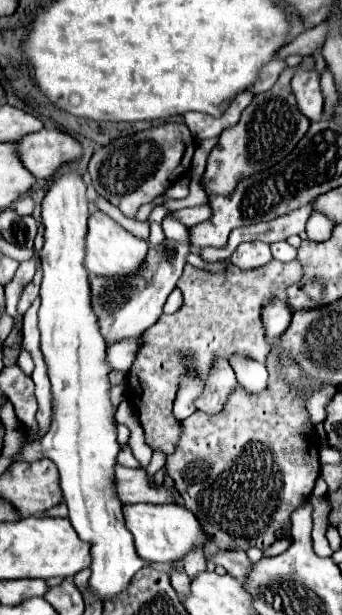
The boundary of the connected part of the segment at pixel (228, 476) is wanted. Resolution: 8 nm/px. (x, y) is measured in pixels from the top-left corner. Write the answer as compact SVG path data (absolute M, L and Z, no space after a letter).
M270 352L268 354L268 362L266 362L266 368L270 372L270 386L266 392L262 394L248 394L242 386L238 386L236 392L232 392L230 400L226 402L224 410L216 416L190 416L182 422L182 434L180 434L180 440L176 444L176 450L174 454L170 454L168 458L168 466L170 466L170 474L172 474L172 480L176 484L176 490L180 492L180 496L184 498L184 506L196 514L208 542L204 546L204 554L210 558L216 550L248 550L250 546L256 546L260 550L266 550L268 546L272 546L276 540L278 540L278 532L288 532L292 522L290 522L290 516L292 516L292 510L296 510L296 506L304 504L308 500L308 496L312 494L312 488L314 488L314 482L320 474L320 462L318 462L318 446L320 446L320 440L318 436L314 434L314 426L308 422L308 414L302 406L302 400L280 380L278 376L278 354Z

